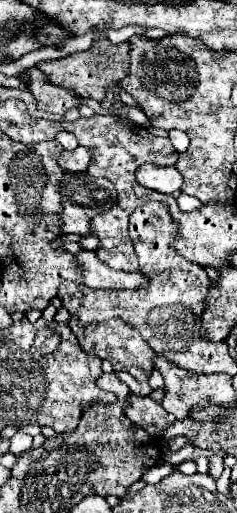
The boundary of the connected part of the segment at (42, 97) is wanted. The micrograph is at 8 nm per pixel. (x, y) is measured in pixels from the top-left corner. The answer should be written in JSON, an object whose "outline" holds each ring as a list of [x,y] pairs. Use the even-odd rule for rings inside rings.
{"outline":[[[31,67],[31,69],[25,71],[25,75],[27,75],[25,85],[29,87],[31,95],[35,97],[37,109],[63,115],[67,109],[79,107],[79,97],[75,95],[75,91],[63,89],[63,87],[57,87],[57,85],[51,85],[43,77],[43,73],[39,73],[39,69]]]}

